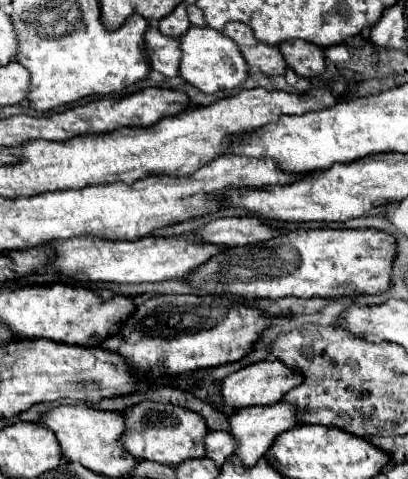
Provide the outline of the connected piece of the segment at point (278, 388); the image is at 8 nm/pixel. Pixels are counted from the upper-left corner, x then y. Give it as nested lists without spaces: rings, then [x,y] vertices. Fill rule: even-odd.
[[[267,359],[261,363],[253,363],[249,367],[243,367],[237,373],[231,373],[229,377],[225,377],[221,381],[221,395],[223,395],[223,403],[235,409],[243,409],[251,405],[273,405],[285,397],[285,391],[291,391],[293,387],[297,387],[297,383],[301,383],[301,375],[297,375],[295,371],[289,371],[289,367],[285,367],[281,361]]]

